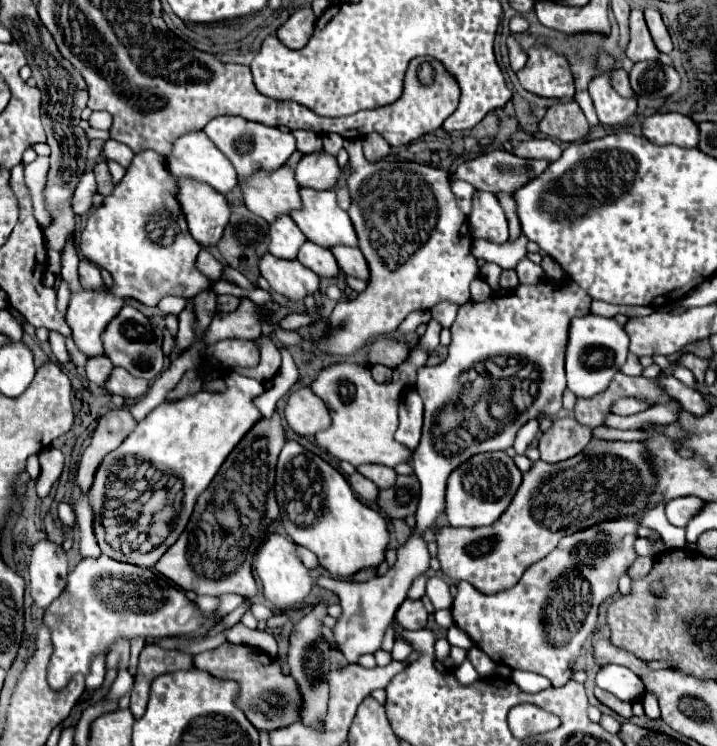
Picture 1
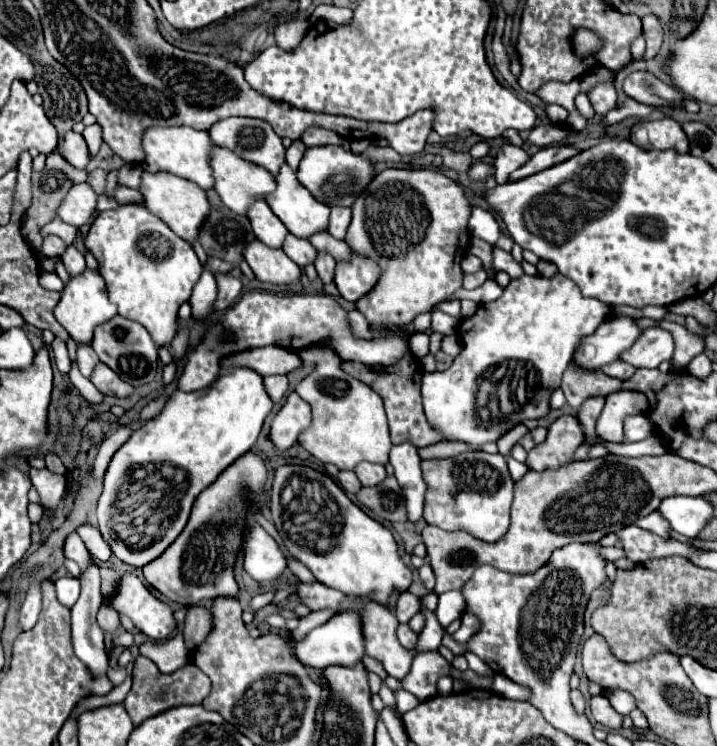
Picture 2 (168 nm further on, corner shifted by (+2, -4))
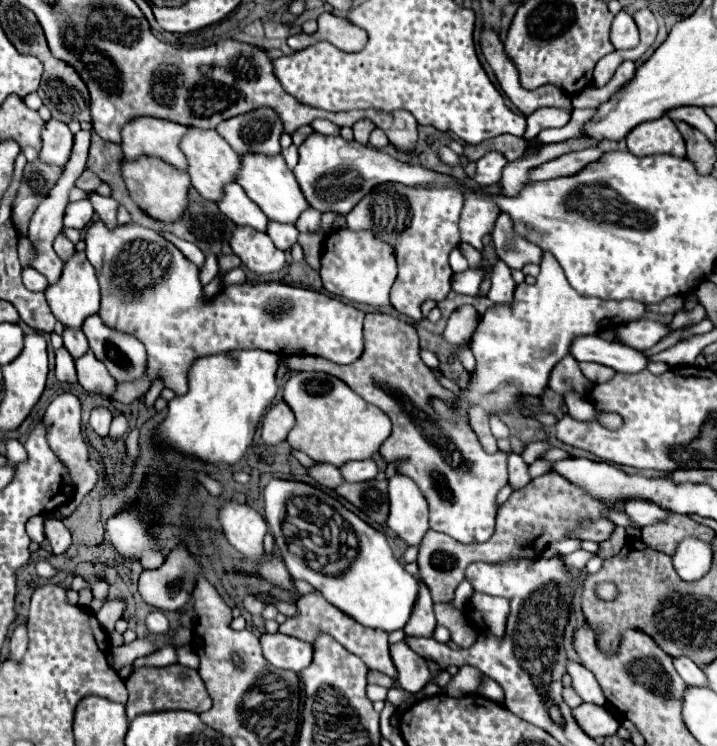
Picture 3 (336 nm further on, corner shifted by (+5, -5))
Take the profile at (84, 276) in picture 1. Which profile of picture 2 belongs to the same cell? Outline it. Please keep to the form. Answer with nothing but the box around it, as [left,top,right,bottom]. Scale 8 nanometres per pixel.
[61,245,85,277]

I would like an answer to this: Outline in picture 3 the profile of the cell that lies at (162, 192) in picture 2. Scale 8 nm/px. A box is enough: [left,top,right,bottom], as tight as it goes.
[120,156,190,222]

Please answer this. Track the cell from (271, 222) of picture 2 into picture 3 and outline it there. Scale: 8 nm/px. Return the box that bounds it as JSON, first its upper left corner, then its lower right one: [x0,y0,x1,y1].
[216,182,268,230]

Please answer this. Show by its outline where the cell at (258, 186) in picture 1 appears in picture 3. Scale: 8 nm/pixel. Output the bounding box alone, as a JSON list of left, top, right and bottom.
[180,126,240,200]

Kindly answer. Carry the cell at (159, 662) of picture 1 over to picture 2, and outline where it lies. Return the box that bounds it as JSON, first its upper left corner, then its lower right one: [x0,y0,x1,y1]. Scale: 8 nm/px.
[123,655,211,727]

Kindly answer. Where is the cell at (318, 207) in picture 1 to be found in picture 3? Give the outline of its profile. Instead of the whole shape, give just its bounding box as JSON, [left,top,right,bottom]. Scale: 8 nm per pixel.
[236,154,308,224]

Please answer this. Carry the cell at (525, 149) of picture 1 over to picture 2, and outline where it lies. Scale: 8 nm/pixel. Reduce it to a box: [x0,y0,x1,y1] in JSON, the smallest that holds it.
[495,143,529,183]

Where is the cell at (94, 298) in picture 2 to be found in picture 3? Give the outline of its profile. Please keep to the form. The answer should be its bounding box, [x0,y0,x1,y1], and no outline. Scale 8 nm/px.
[44,252,100,328]

